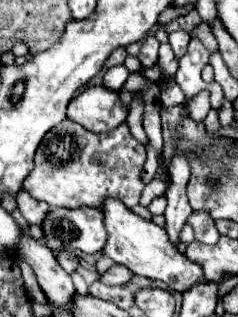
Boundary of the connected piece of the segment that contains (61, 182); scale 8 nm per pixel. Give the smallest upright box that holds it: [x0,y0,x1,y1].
[22,119,146,209]

